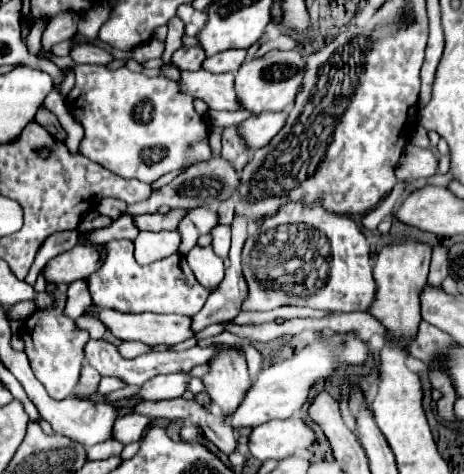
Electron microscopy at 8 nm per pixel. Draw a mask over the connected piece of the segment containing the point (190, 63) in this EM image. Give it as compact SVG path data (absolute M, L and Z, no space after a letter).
M181 46L179 50L173 52L171 62L179 70L201 70L203 56L205 56L203 50L195 48L195 46Z

